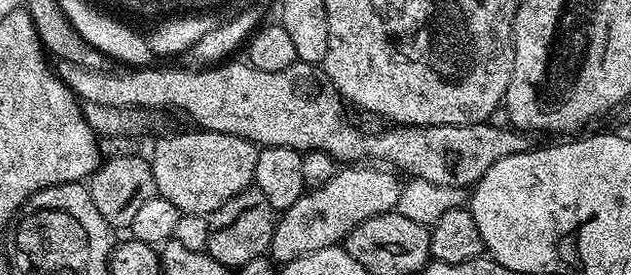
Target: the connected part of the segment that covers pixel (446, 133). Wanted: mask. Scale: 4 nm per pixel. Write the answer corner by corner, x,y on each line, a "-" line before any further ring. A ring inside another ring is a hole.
228,60
219,66
207,68
175,68
176,70
140,70
144,68
128,68
132,70
116,70
111,74
108,68
102,70
83,70
69,62
60,62
58,73
60,79
70,87
81,103
93,102
126,108
134,106
138,110
177,110
189,118
193,127
202,130
213,130
219,134
242,136
256,143
257,147
285,146
301,152
317,150
326,152
340,164
383,164
393,171
408,178
430,180
430,184
443,186
458,186
461,188
475,187
498,160
506,160
506,156
521,154
533,149
533,135
511,125
492,126
491,121
470,124
463,121
455,126
401,126
393,125
392,130
380,130
377,134
367,134
359,130
354,123
348,122
344,115
345,107
342,99
331,85
320,86
321,79
307,62
297,60
293,66
282,72
262,72
248,65
247,61

